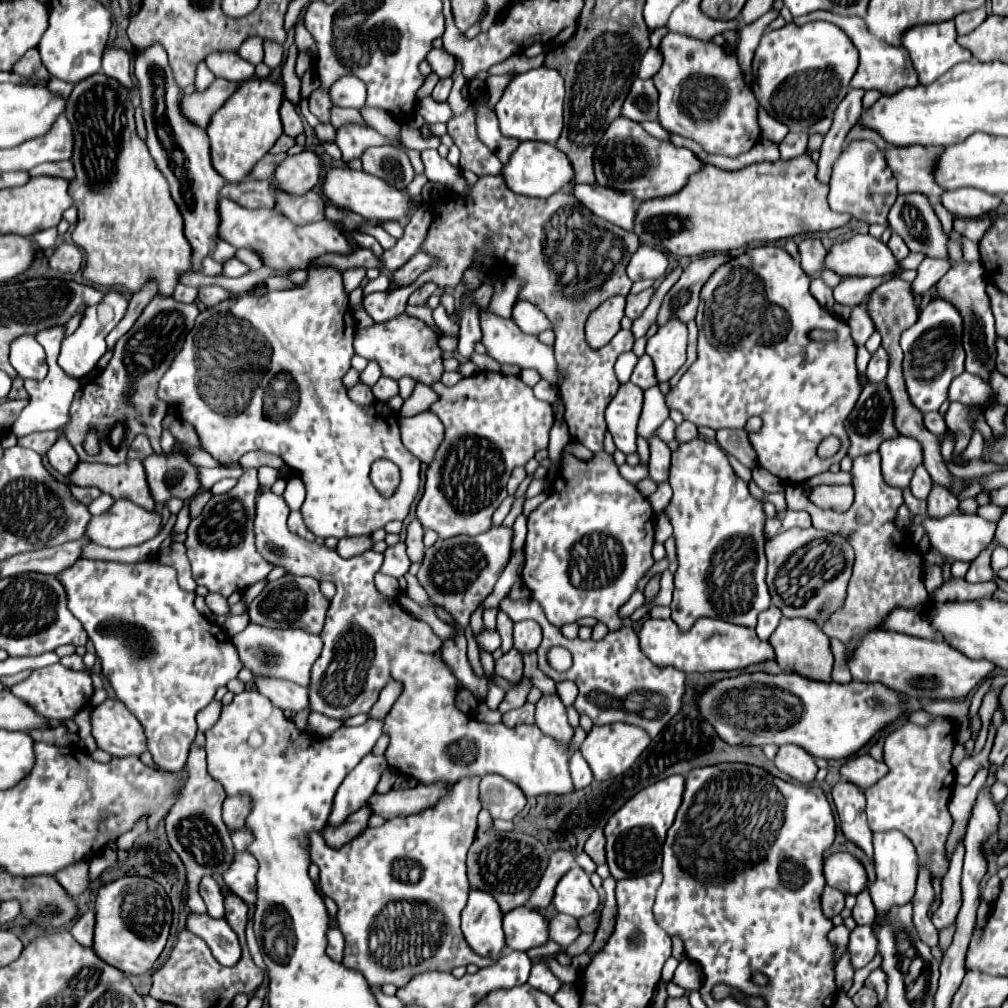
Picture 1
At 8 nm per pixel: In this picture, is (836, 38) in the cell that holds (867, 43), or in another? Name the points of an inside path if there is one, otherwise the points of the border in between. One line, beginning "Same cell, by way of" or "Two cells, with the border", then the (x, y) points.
Two cells, with the border (799, 25), (804, 26), (812, 21), (827, 21), (846, 33), (850, 41), (855, 45), (855, 50), (858, 50), (859, 53), (859, 65), (851, 81)

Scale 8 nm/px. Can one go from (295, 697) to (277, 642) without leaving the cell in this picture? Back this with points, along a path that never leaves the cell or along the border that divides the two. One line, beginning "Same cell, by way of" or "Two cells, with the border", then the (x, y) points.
Two cells, with the border (252, 679), (258, 677), (285, 679), (286, 681), (296, 683), (296, 685), (303, 686), (303, 688), (309, 688)

